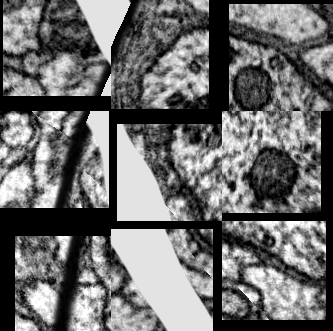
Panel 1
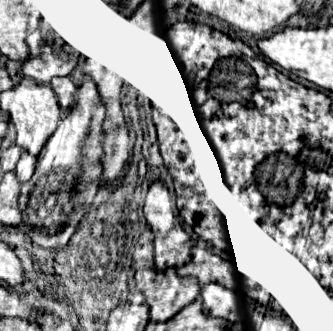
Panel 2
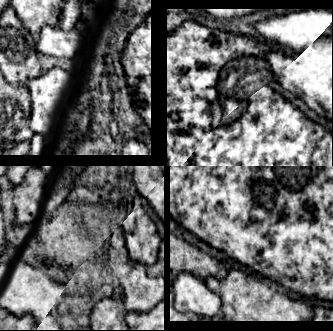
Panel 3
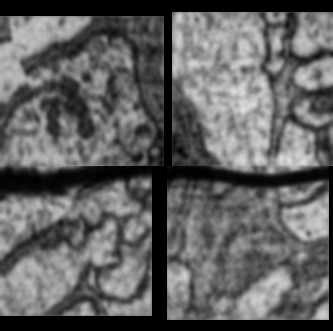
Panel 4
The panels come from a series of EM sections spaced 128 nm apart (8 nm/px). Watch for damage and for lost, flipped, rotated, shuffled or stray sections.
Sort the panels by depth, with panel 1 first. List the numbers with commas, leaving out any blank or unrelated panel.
1, 2, 3, 4

